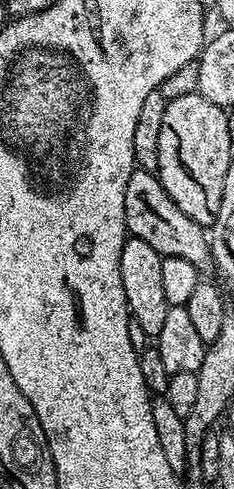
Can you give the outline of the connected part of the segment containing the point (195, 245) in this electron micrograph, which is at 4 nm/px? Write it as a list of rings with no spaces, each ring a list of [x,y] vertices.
[[[133,170],[130,181],[126,181],[124,216],[128,226],[127,234],[131,238],[146,241],[146,245],[150,245],[150,249],[154,249],[162,257],[182,257],[190,261],[190,265],[201,269],[212,263],[209,232],[194,221],[190,221],[190,217],[186,217],[186,213],[182,213],[182,209],[174,205],[170,193],[166,193],[166,189],[153,172]]]

